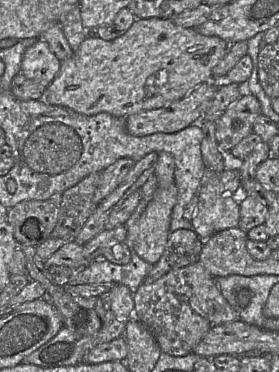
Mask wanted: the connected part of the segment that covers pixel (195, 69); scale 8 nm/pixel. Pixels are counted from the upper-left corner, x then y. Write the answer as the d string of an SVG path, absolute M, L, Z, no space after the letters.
M170 18L135 19L123 35L110 41L88 34L72 56L61 61L58 74L39 100L83 115L106 112L121 118L163 108L182 99L198 85L210 81L213 68L225 57L230 45L217 36L205 36L195 28L177 26Z

